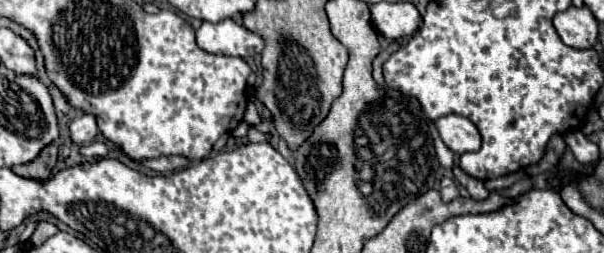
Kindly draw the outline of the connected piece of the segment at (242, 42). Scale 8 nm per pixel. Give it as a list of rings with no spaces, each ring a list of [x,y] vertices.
[[[231,18],[217,24],[203,22],[197,30],[197,44],[209,54],[239,58],[257,56],[263,50],[263,38],[255,32],[249,32],[245,26]]]

